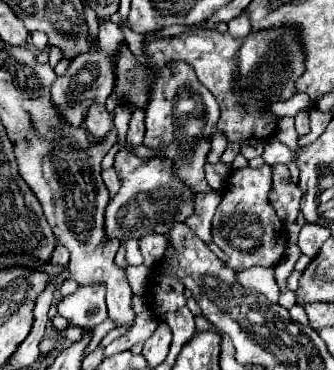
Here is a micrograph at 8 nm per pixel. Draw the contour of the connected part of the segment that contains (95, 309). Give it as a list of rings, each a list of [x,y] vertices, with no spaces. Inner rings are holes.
[[[79,286],[77,292],[61,298],[57,304],[57,314],[67,318],[69,326],[77,326],[83,332],[93,332],[95,326],[107,320],[105,286]]]

